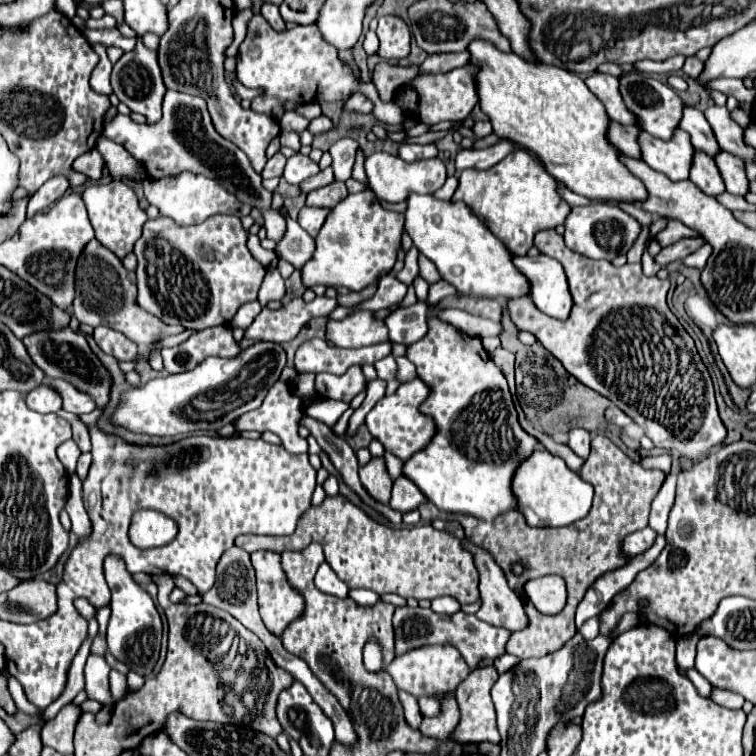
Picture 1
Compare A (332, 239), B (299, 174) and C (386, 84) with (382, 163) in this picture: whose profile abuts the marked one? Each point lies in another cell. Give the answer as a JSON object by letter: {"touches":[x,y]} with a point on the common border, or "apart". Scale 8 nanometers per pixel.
{"A":{"touches":[373,191]},"B":"apart","C":"apart"}

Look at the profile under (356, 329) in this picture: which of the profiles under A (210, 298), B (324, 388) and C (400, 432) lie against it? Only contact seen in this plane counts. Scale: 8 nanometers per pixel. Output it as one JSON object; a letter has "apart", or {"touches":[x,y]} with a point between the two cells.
{"A":"apart","B":"apart","C":"apart"}

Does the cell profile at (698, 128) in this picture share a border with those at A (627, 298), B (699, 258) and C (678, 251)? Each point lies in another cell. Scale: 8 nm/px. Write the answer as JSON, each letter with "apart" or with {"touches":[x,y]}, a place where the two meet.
{"A":"apart","B":"apart","C":"apart"}

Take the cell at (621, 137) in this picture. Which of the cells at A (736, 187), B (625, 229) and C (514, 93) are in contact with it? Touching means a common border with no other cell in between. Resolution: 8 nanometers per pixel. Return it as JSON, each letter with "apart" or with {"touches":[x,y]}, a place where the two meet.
{"A":"apart","B":"apart","C":{"touches":[610,139]}}

